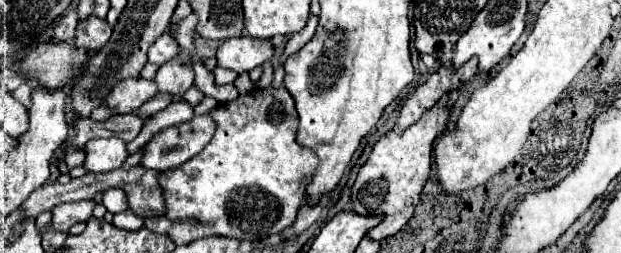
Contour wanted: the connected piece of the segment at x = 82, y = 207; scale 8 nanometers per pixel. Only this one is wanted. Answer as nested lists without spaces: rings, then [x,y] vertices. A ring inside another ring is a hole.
[[[83,199],[83,201],[73,201],[73,203],[61,203],[53,207],[53,227],[57,231],[67,231],[73,223],[87,223],[93,217],[93,199]]]

